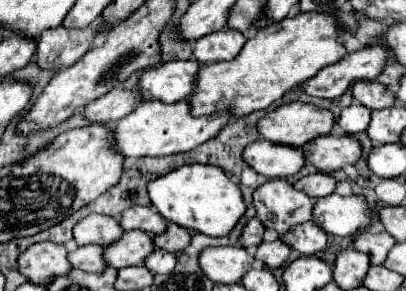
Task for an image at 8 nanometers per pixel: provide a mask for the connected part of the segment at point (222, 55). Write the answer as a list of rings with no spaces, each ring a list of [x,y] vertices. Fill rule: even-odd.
[[[223,28],[221,32],[213,32],[199,38],[193,56],[203,64],[231,60],[237,52],[241,52],[245,42],[247,38],[241,32],[231,32],[231,28]]]

